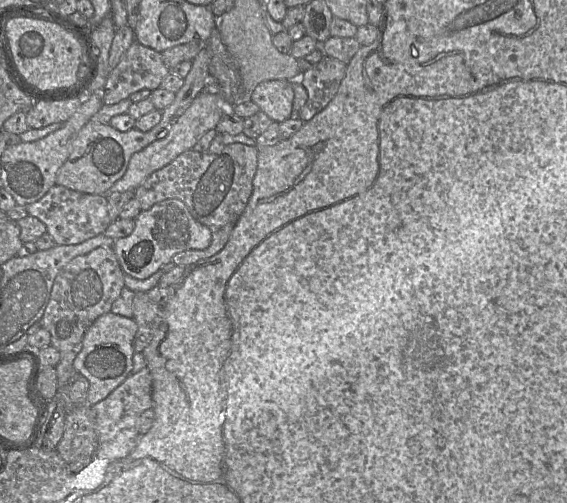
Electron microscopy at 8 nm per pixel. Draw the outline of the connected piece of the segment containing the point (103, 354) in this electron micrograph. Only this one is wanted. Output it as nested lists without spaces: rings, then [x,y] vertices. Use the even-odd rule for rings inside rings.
[[[109,312],[98,317],[85,332],[82,348],[74,360],[74,369],[77,375],[89,382],[88,407],[107,398],[132,373],[137,329],[133,318]]]

